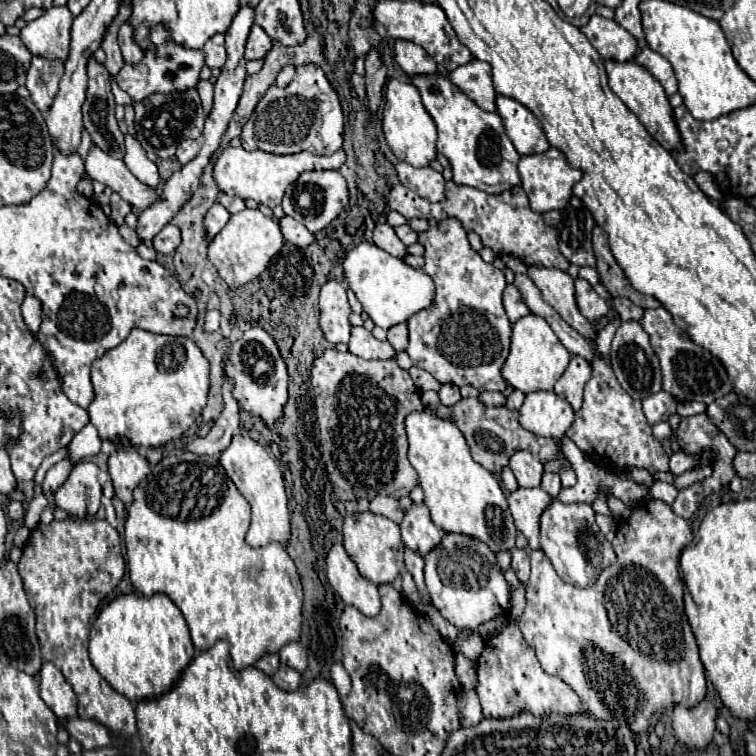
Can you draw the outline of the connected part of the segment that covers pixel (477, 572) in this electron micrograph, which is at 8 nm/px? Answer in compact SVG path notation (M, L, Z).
M445 534L443 542L425 556L425 582L431 596L433 606L447 618L453 626L473 632L479 624L495 618L495 616L509 616L511 610L511 592L503 578L503 572L497 566L495 554L479 540L463 536L463 534Z

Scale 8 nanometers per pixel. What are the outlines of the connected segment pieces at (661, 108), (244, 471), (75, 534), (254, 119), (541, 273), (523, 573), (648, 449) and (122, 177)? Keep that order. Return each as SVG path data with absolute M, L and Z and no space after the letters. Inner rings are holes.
M605 60L605 70L609 76L609 88L623 100L623 104L637 114L647 132L665 148L665 150L683 150L683 142L679 138L679 128L675 126L675 118L671 114L673 106L663 90L663 86L637 62L613 62Z
M235 434L229 448L221 452L219 464L225 468L227 476L233 480L237 490L249 502L253 516L251 526L247 530L247 544L249 546L265 546L269 542L289 542L289 508L287 508L287 494L283 486L283 474L277 462L265 452L265 448L249 436Z
M67 518L53 520L47 526L39 524L23 546L19 572L27 600L37 616L37 636L43 660L55 662L73 686L79 702L79 716L107 726L111 734L131 738L137 732L131 702L107 684L107 680L93 668L87 654L89 630L97 608L119 584L125 572L119 532L105 520L85 522Z
M305 64L305 66L297 68L297 74L287 88L271 86L267 90L267 94L261 98L261 102L257 104L257 108L251 114L251 118L247 120L247 124L243 126L241 140L243 140L245 150L263 150L269 154L279 154L279 156L297 154L303 150L313 152L313 154L337 152L343 144L343 112L341 112L339 98L337 98L335 90L331 88L329 80L325 78L323 70L315 64Z
M527 266L527 276L539 288L543 300L551 304L569 326L573 326L579 334L583 334L595 344L595 332L591 330L589 320L583 318L583 314L577 308L573 278L559 268L545 266Z
M513 550L511 552L513 554L513 560L511 560L511 568L515 570L515 574L517 574L517 578L519 578L519 582L527 582L527 578L529 578L529 556L527 556L527 552L525 550Z
M599 354L593 360L593 376L585 386L583 406L575 412L575 422L567 430L567 438L571 438L595 464L605 470L647 468L651 474L667 470L667 454L661 442L653 438L651 426L641 410L641 402L633 400L619 386L611 366L607 366Z
M95 146L89 150L85 170L91 176L91 180L99 180L101 184L113 188L125 202L129 202L139 212L143 212L155 200L161 200L159 188L143 184L129 172L123 160L117 160Z

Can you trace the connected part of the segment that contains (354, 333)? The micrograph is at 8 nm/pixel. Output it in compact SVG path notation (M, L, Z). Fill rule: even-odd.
M353 326L351 328L351 340L349 340L349 352L355 356L361 356L365 360L375 360L375 358L391 358L397 352L393 350L393 346L385 340L377 340L369 330L365 330L363 326Z

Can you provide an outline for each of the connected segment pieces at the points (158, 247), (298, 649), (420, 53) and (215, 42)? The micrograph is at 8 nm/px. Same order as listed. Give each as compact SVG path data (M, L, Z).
M167 224L163 226L163 230L153 238L153 248L155 252L159 254L171 254L181 242L181 234L179 234L179 228L173 226L173 224Z
M289 642L279 650L279 658L283 666L291 666L293 670L305 672L308 666L307 651L301 642Z
M395 40L393 52L395 52L395 62L401 66L401 70L407 76L435 74L437 72L435 60L421 46L417 46L409 40Z
M215 34L203 48L205 52L205 64L209 68L221 68L225 62L225 40L223 34Z

